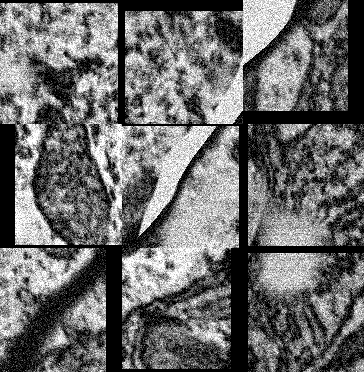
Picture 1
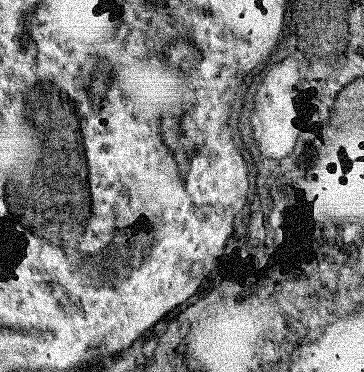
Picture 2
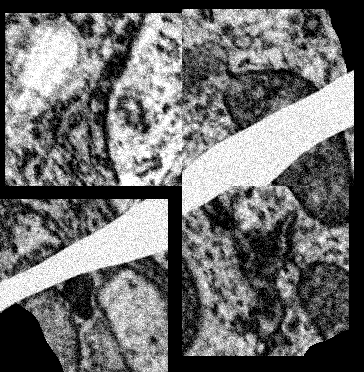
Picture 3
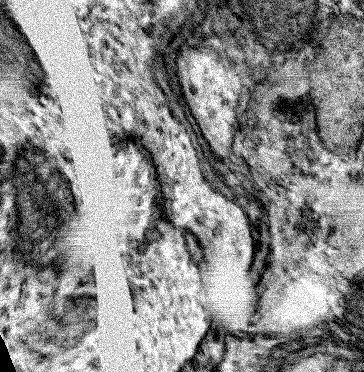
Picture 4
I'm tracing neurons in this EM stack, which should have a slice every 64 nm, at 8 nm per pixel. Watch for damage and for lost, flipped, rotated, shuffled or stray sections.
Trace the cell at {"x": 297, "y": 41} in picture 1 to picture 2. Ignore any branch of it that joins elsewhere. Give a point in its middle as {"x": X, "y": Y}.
{"x": 278, "y": 103}

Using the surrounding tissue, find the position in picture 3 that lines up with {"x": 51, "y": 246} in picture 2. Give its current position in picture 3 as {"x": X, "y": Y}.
{"x": 241, "y": 67}

